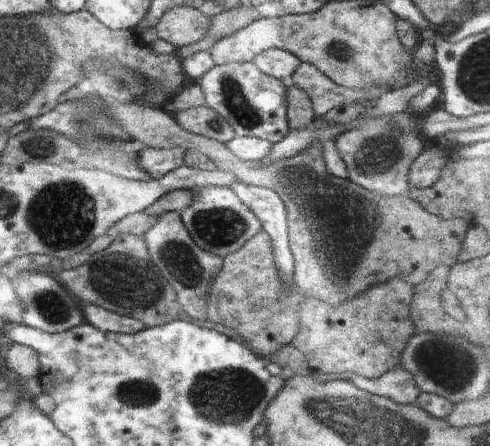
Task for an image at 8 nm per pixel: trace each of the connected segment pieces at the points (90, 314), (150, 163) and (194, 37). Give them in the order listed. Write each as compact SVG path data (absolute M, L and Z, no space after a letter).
M84 306L84 318L86 322L90 322L92 326L96 326L98 330L104 332L138 332L144 328L144 324L140 324L138 320L130 318L130 316L120 316L114 312L108 312L104 308L98 306Z
M148 148L146 156L140 154L140 168L156 180L184 165L184 155L184 148L166 148L166 150Z
M182 6L164 12L156 24L156 36L175 46L176 50L198 42L210 28L210 16L200 14L196 8Z

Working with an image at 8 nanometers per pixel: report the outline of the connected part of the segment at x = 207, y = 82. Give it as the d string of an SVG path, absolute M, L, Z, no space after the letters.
M251 58L244 64L215 64L200 78L200 88L206 104L232 126L236 137L262 138L276 144L288 134L286 88L280 80L262 74Z

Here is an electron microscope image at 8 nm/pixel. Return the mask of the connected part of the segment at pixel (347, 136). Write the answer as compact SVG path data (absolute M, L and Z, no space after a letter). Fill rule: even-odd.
M398 113L364 120L360 126L342 132L334 142L338 154L345 162L348 178L354 184L366 190L374 190L379 195L396 194L398 196L400 192L404 192L408 188L408 178L406 178L408 168L412 160L418 158L422 152L422 140L412 134L406 136L404 132L400 132L394 116L398 116ZM364 172L372 172L372 174L364 174Z

